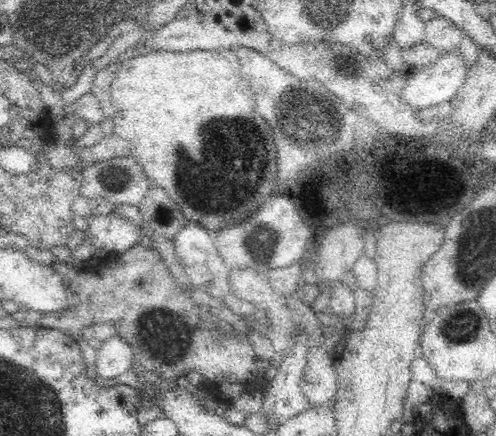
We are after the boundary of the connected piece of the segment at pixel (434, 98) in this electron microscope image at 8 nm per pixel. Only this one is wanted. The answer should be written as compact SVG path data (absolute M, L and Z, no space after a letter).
M457 48L446 52L434 64L410 71L401 99L408 104L414 104L414 98L428 98L432 104L446 102L462 88L468 68Z

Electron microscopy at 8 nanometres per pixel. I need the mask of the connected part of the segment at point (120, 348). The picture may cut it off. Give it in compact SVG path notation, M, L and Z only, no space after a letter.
M110 338L102 344L98 350L98 358L95 361L95 370L98 375L106 379L115 379L131 370L134 366L132 361L132 348L122 338Z

